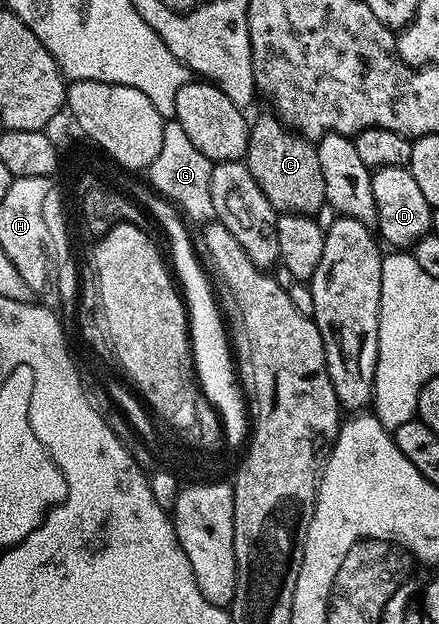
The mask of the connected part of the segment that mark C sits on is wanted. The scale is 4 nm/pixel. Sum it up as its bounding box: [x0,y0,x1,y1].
[247,112,327,214]

